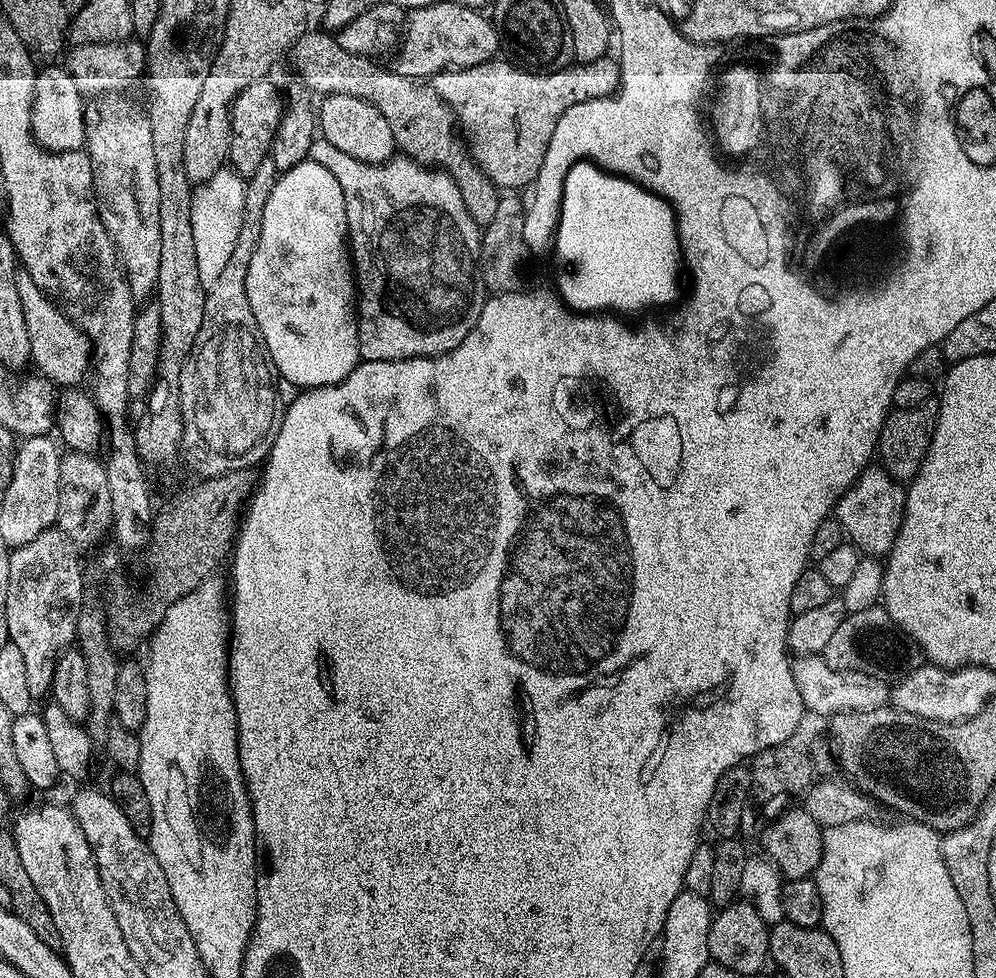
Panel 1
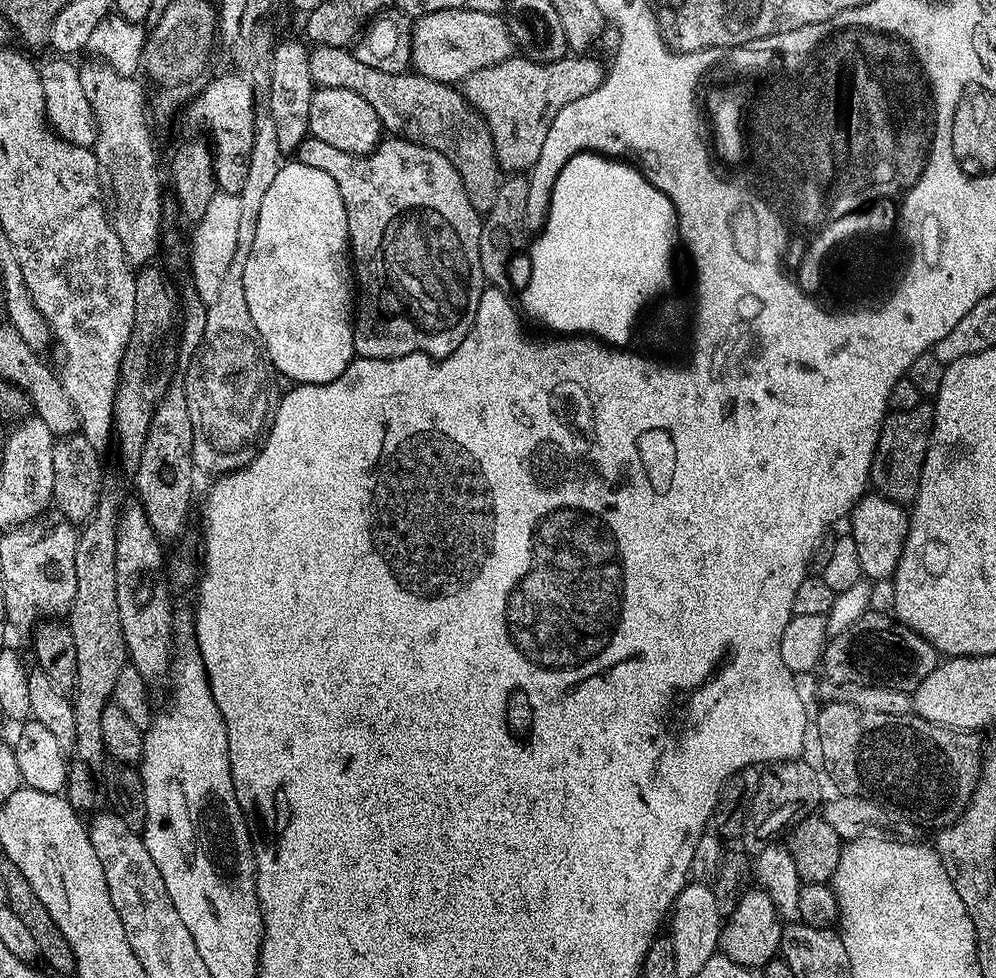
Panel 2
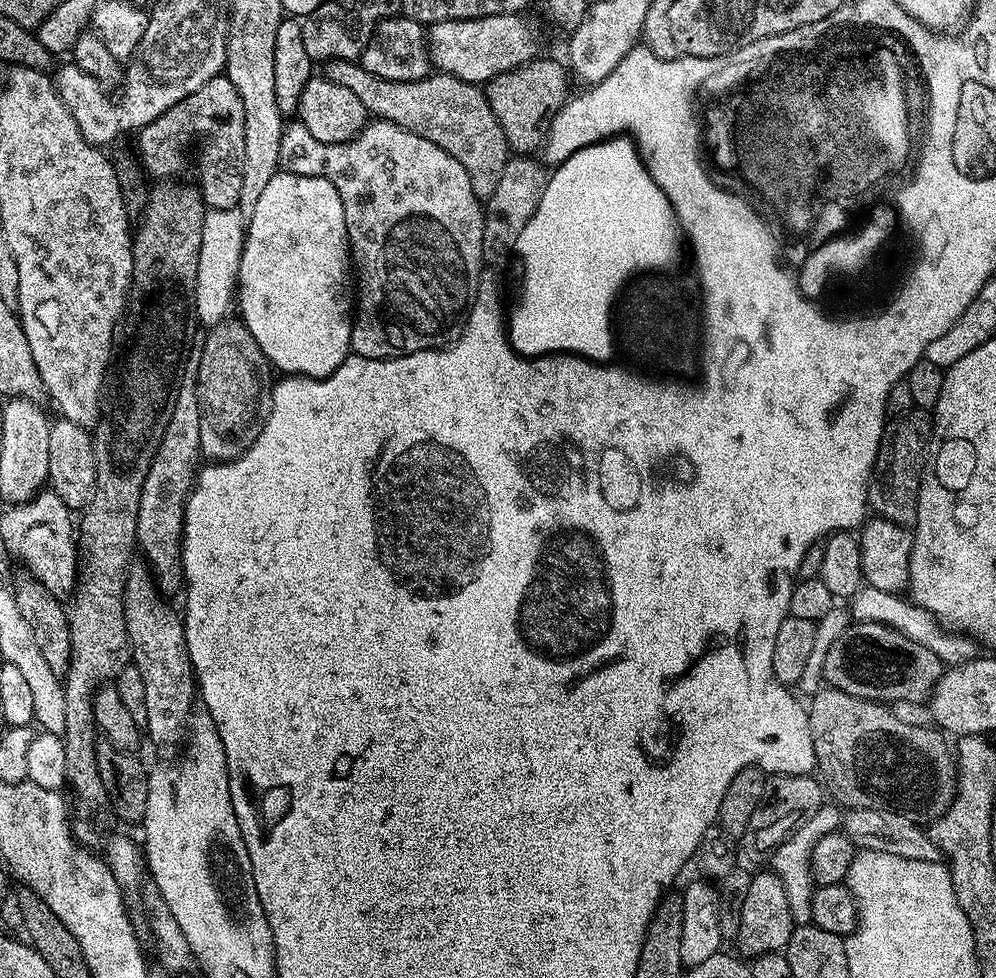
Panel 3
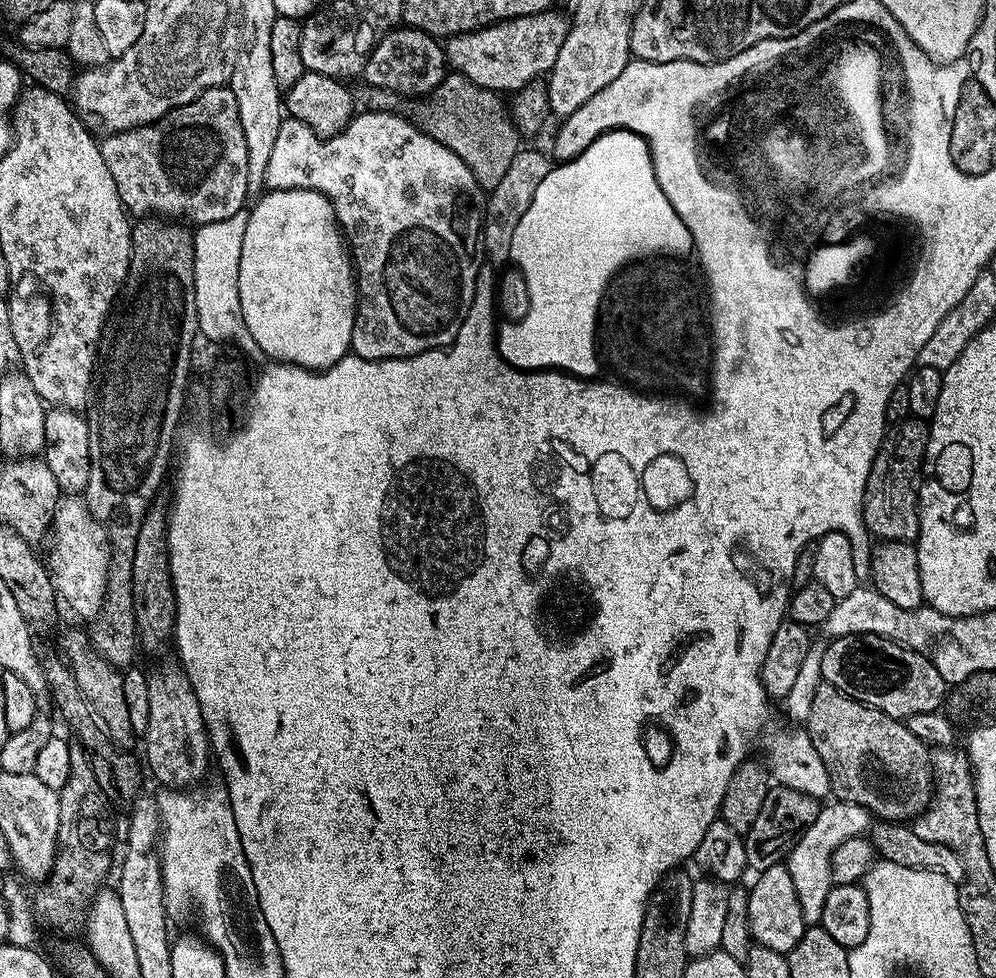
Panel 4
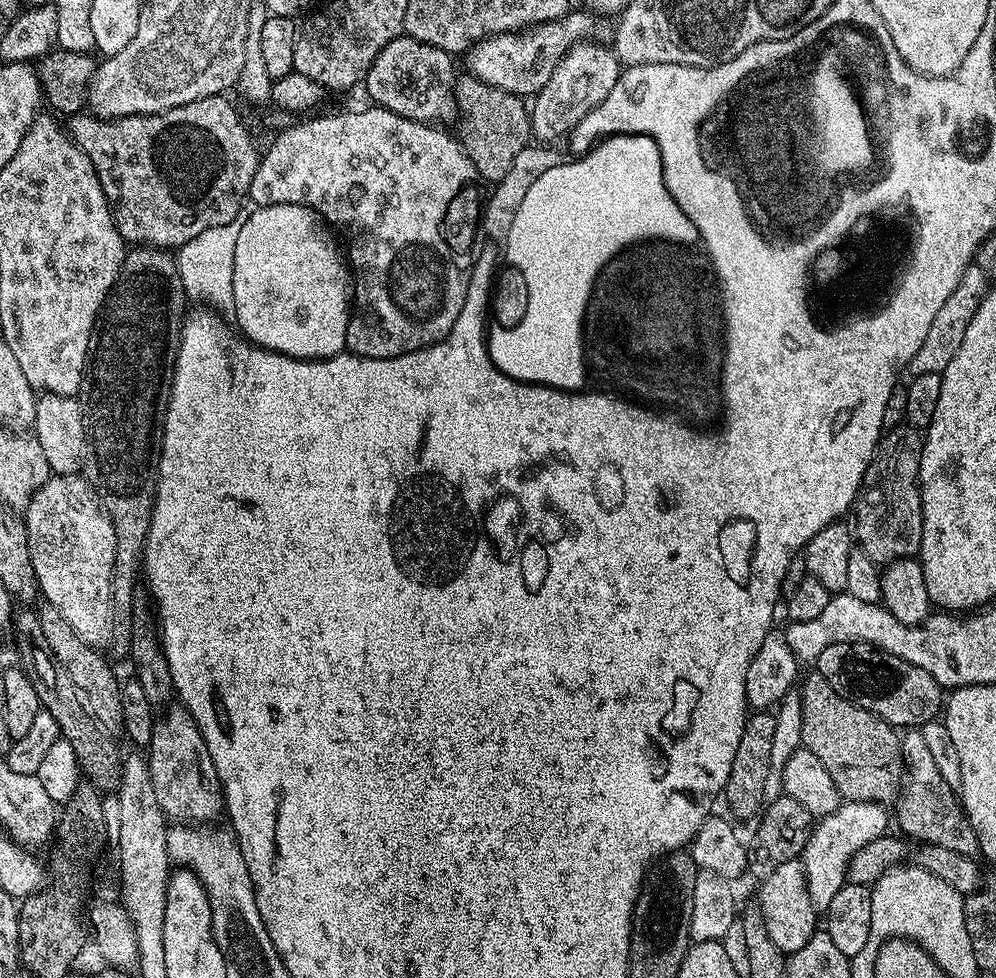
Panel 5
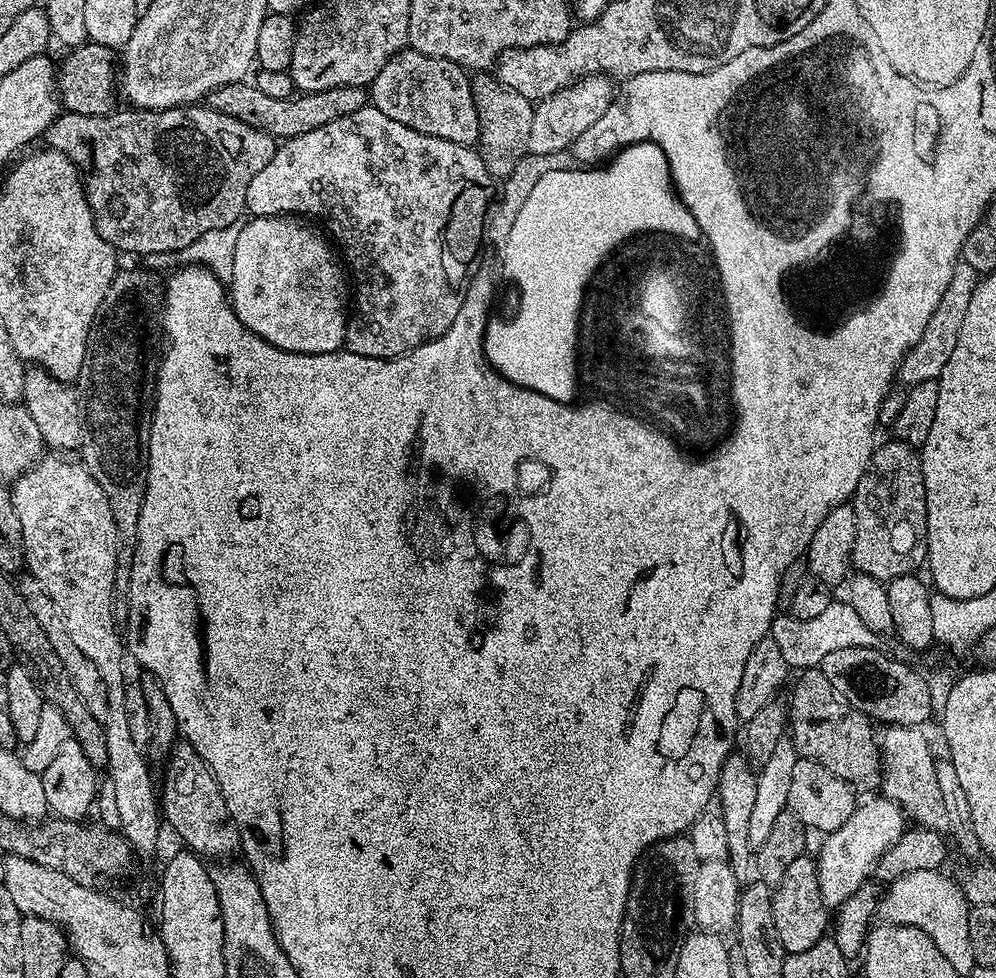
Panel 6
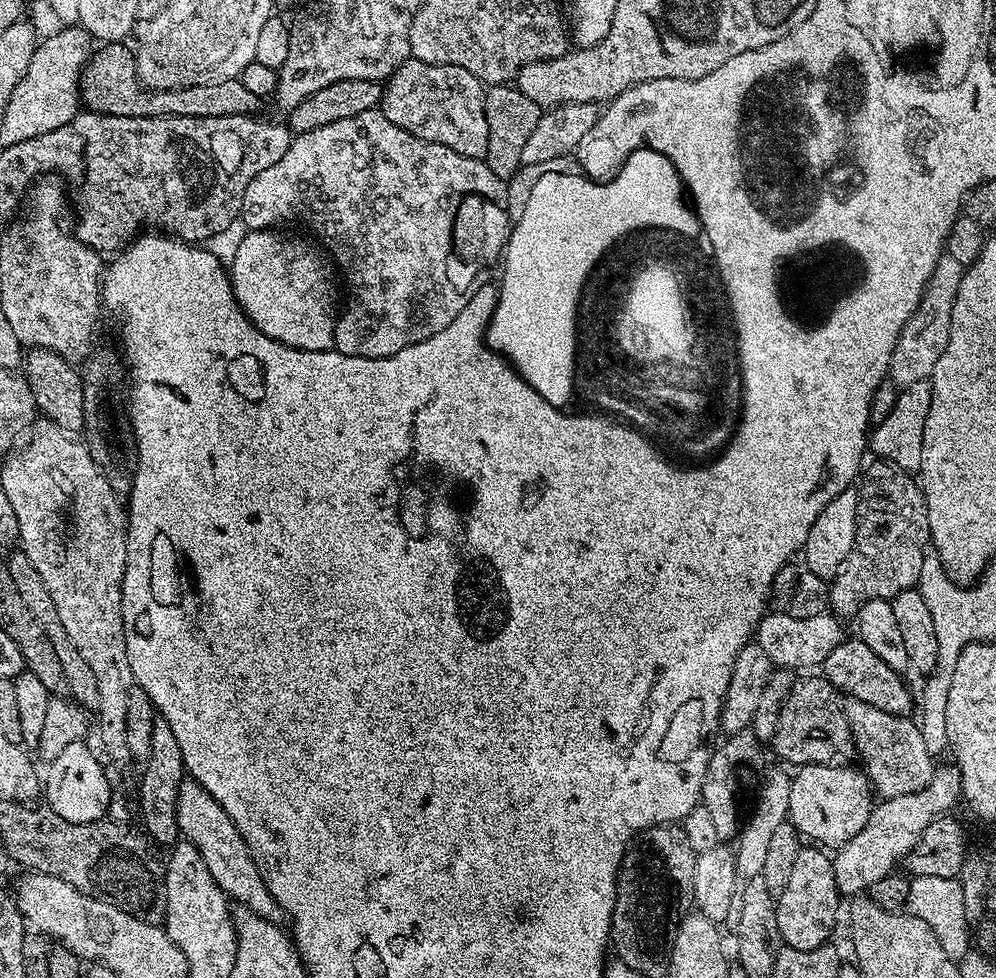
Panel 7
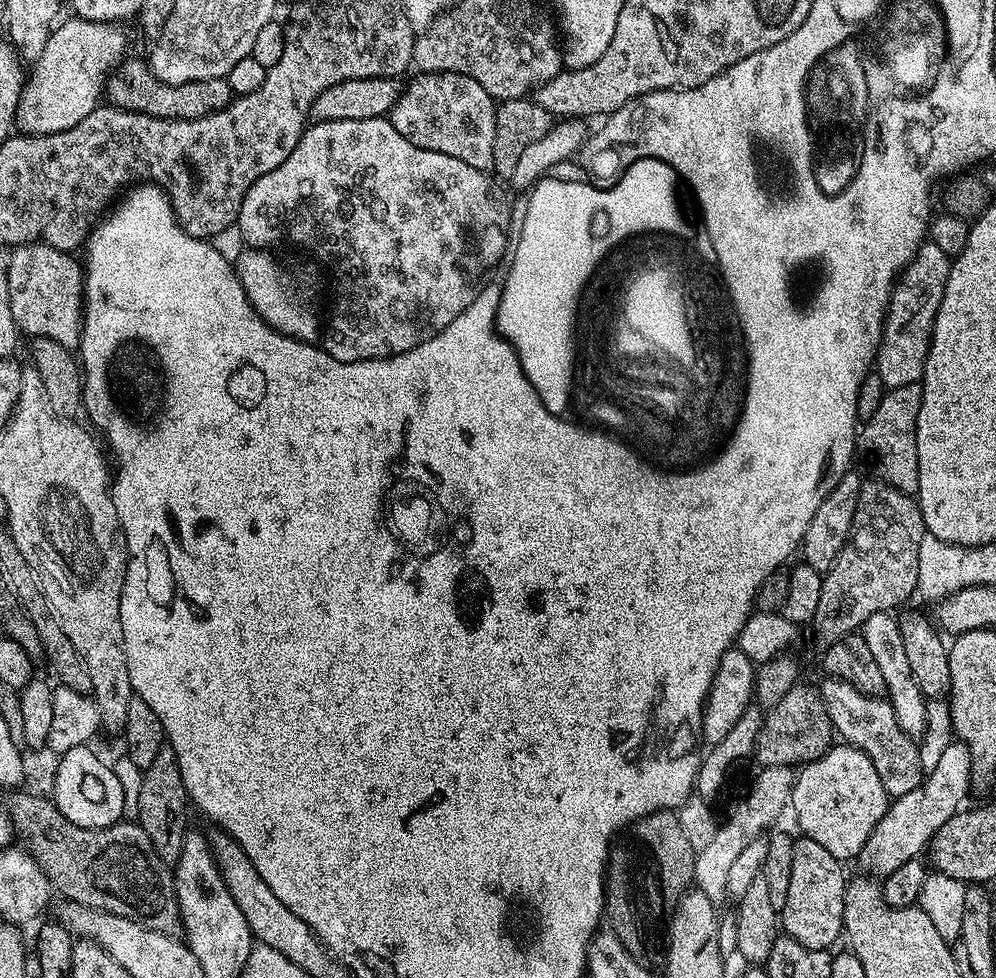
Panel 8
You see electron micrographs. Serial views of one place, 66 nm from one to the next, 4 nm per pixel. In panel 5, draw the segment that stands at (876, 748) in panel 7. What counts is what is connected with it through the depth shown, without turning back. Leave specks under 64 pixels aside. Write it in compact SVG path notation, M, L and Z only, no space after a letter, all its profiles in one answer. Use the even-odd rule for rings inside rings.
M905 731L902 736L902 747L906 771L900 795L894 804L894 820L895 823L896 820L900 823L899 831L909 841L918 840L921 845L940 844L948 850L957 851L958 854L975 857L980 850L976 832L964 816L964 809L960 805L957 793L952 791L939 773L925 739L920 736L919 731Z

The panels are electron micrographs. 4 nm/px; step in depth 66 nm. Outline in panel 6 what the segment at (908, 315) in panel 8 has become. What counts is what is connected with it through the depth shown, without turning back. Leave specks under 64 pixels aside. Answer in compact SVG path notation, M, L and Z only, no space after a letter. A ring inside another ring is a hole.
M957 263L952 270L950 284L946 286L946 294L942 294L942 300L938 302L938 308L934 310L922 338L918 338L918 342L905 354L904 361L900 364L898 380L901 385L911 386L918 382L939 380L942 366L946 366L946 362L950 362L950 354L954 354L958 334L962 330L962 318L966 318L966 306L970 304L977 283L978 273L974 266Z

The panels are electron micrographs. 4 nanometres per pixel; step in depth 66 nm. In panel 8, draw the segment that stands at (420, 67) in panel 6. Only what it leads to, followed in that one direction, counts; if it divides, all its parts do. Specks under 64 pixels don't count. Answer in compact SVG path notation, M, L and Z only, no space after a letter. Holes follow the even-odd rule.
M420 72L409 84L403 85L390 119L394 130L398 130L402 138L414 142L414 146L450 154L450 158L459 158L466 166L474 166L474 170L491 173L497 107L497 101L466 74Z

